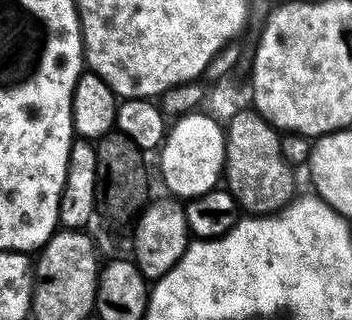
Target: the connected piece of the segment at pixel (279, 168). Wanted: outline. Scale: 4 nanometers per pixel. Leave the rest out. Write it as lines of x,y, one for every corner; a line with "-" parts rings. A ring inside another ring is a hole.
252,109
245,110
227,122
225,136
224,185
242,211
249,216
280,214
294,201
297,178
294,167
284,158
282,135
266,118

